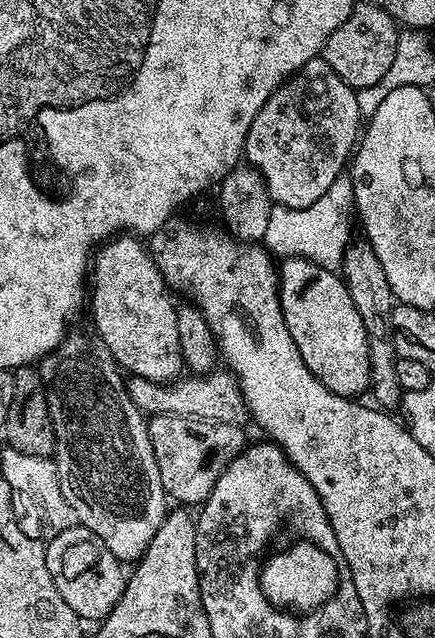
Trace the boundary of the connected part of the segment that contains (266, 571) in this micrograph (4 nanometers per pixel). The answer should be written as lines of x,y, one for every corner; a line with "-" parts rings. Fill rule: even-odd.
301,538
293,541
287,548
282,548
279,552
271,551
269,555
261,561
260,579
264,594
279,608
283,610
293,610
295,613
311,612
313,608
318,608
336,590
336,559
333,556
324,554
320,546
310,543
309,540
-
314,576
326,576
326,580
318,581

